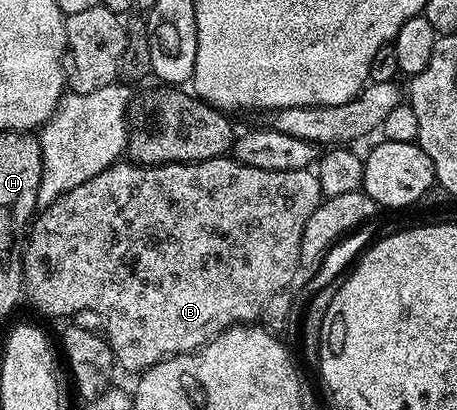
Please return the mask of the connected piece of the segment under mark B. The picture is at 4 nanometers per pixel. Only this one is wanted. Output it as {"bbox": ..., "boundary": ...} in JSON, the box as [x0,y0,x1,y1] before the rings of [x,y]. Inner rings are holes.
{"bbox":[21,155,322,375],"boundary":[[[231,155],[214,157],[208,161],[186,161],[150,167],[134,164],[127,159],[120,160],[101,171],[101,175],[93,175],[93,179],[81,183],[81,187],[73,187],[73,191],[61,195],[34,218],[26,238],[27,250],[21,253],[26,300],[31,300],[32,307],[47,317],[71,319],[75,313],[86,309],[99,313],[105,322],[105,336],[118,368],[127,373],[135,373],[134,375],[142,374],[144,369],[153,368],[158,361],[164,361],[167,357],[191,353],[201,348],[232,325],[258,322],[263,316],[265,303],[269,303],[273,295],[284,292],[288,288],[287,284],[290,286],[296,273],[300,272],[301,231],[305,231],[305,222],[309,215],[313,215],[322,197],[318,176],[311,169],[261,171],[261,167],[249,167]]]}

